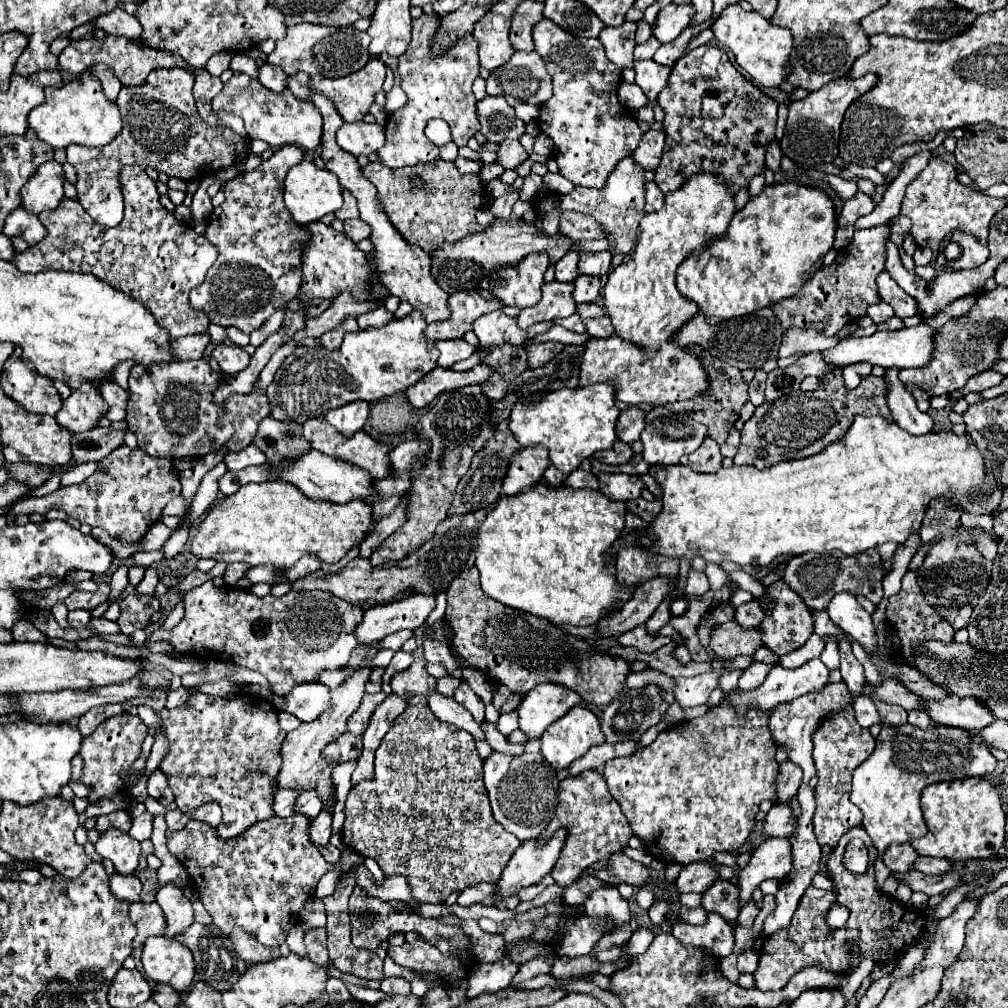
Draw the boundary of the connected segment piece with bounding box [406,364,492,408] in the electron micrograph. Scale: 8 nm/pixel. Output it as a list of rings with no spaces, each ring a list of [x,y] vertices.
[[[478,364],[466,372],[454,372],[454,370],[436,366],[420,382],[410,386],[406,390],[406,396],[414,408],[424,408],[438,394],[448,392],[448,390],[456,390],[456,388],[462,388],[468,384],[482,384],[488,380],[488,376],[492,376],[492,368],[488,368],[488,364]]]

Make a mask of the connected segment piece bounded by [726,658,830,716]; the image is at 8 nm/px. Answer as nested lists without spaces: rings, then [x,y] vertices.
[[[814,658],[796,670],[786,670],[786,668],[776,666],[776,668],[772,668],[772,672],[764,680],[764,684],[760,684],[756,690],[736,688],[726,696],[726,700],[732,706],[732,710],[736,712],[736,716],[744,716],[752,708],[766,712],[766,710],[772,710],[776,704],[790,702],[790,700],[800,698],[800,696],[810,694],[810,692],[820,692],[824,686],[828,686],[828,676],[830,676],[830,670],[824,666],[824,662],[820,658]]]

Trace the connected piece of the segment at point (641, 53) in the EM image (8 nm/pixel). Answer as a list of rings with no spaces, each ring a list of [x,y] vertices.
[[[650,38],[642,46],[634,48],[634,60],[650,60],[658,48],[660,48],[660,42],[656,42],[656,38]]]

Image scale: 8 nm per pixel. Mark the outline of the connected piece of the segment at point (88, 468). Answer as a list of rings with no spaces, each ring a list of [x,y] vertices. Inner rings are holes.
[[[88,462],[88,464],[76,464],[72,466],[68,472],[62,474],[62,486],[68,484],[80,484],[82,480],[86,480],[90,474],[94,474],[98,462]]]

